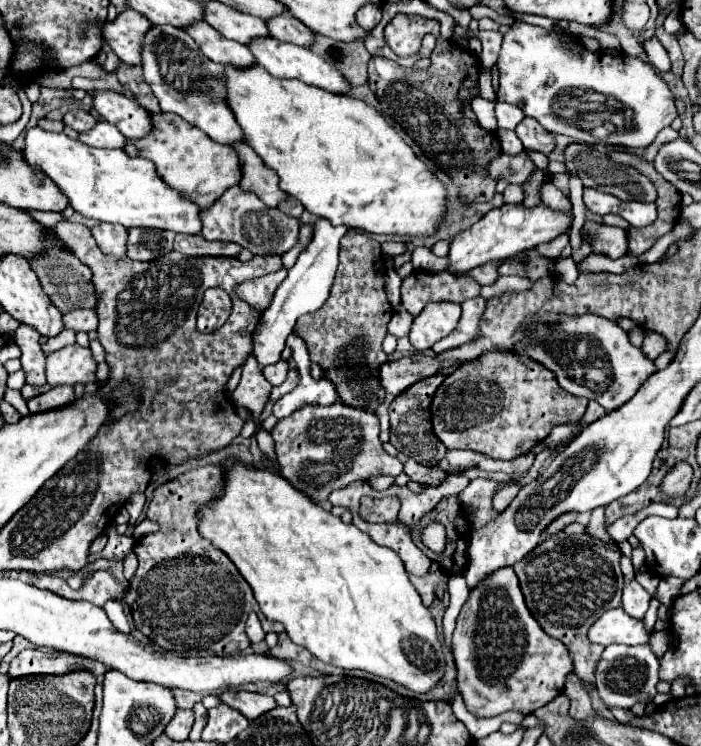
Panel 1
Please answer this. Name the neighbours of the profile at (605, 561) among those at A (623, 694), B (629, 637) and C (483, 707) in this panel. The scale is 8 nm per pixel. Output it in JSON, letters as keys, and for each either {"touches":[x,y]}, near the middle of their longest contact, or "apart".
{"A":{"touches":[596,665]},"B":{"touches":[594,623]},"C":{"touches":[539,623]}}

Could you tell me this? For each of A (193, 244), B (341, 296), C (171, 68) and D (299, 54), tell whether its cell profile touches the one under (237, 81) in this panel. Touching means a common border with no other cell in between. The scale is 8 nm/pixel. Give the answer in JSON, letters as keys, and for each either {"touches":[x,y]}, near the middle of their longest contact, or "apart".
{"A":"apart","B":{"touches":[357,230]},"C":{"touches":[231,108]},"D":{"touches":[300,81]}}

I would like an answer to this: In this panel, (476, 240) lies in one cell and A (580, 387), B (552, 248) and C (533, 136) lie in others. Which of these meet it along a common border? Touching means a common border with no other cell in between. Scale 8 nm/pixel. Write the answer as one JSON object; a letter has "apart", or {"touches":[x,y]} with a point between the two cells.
{"A":"apart","B":{"touches":[552,239]},"C":"apart"}

